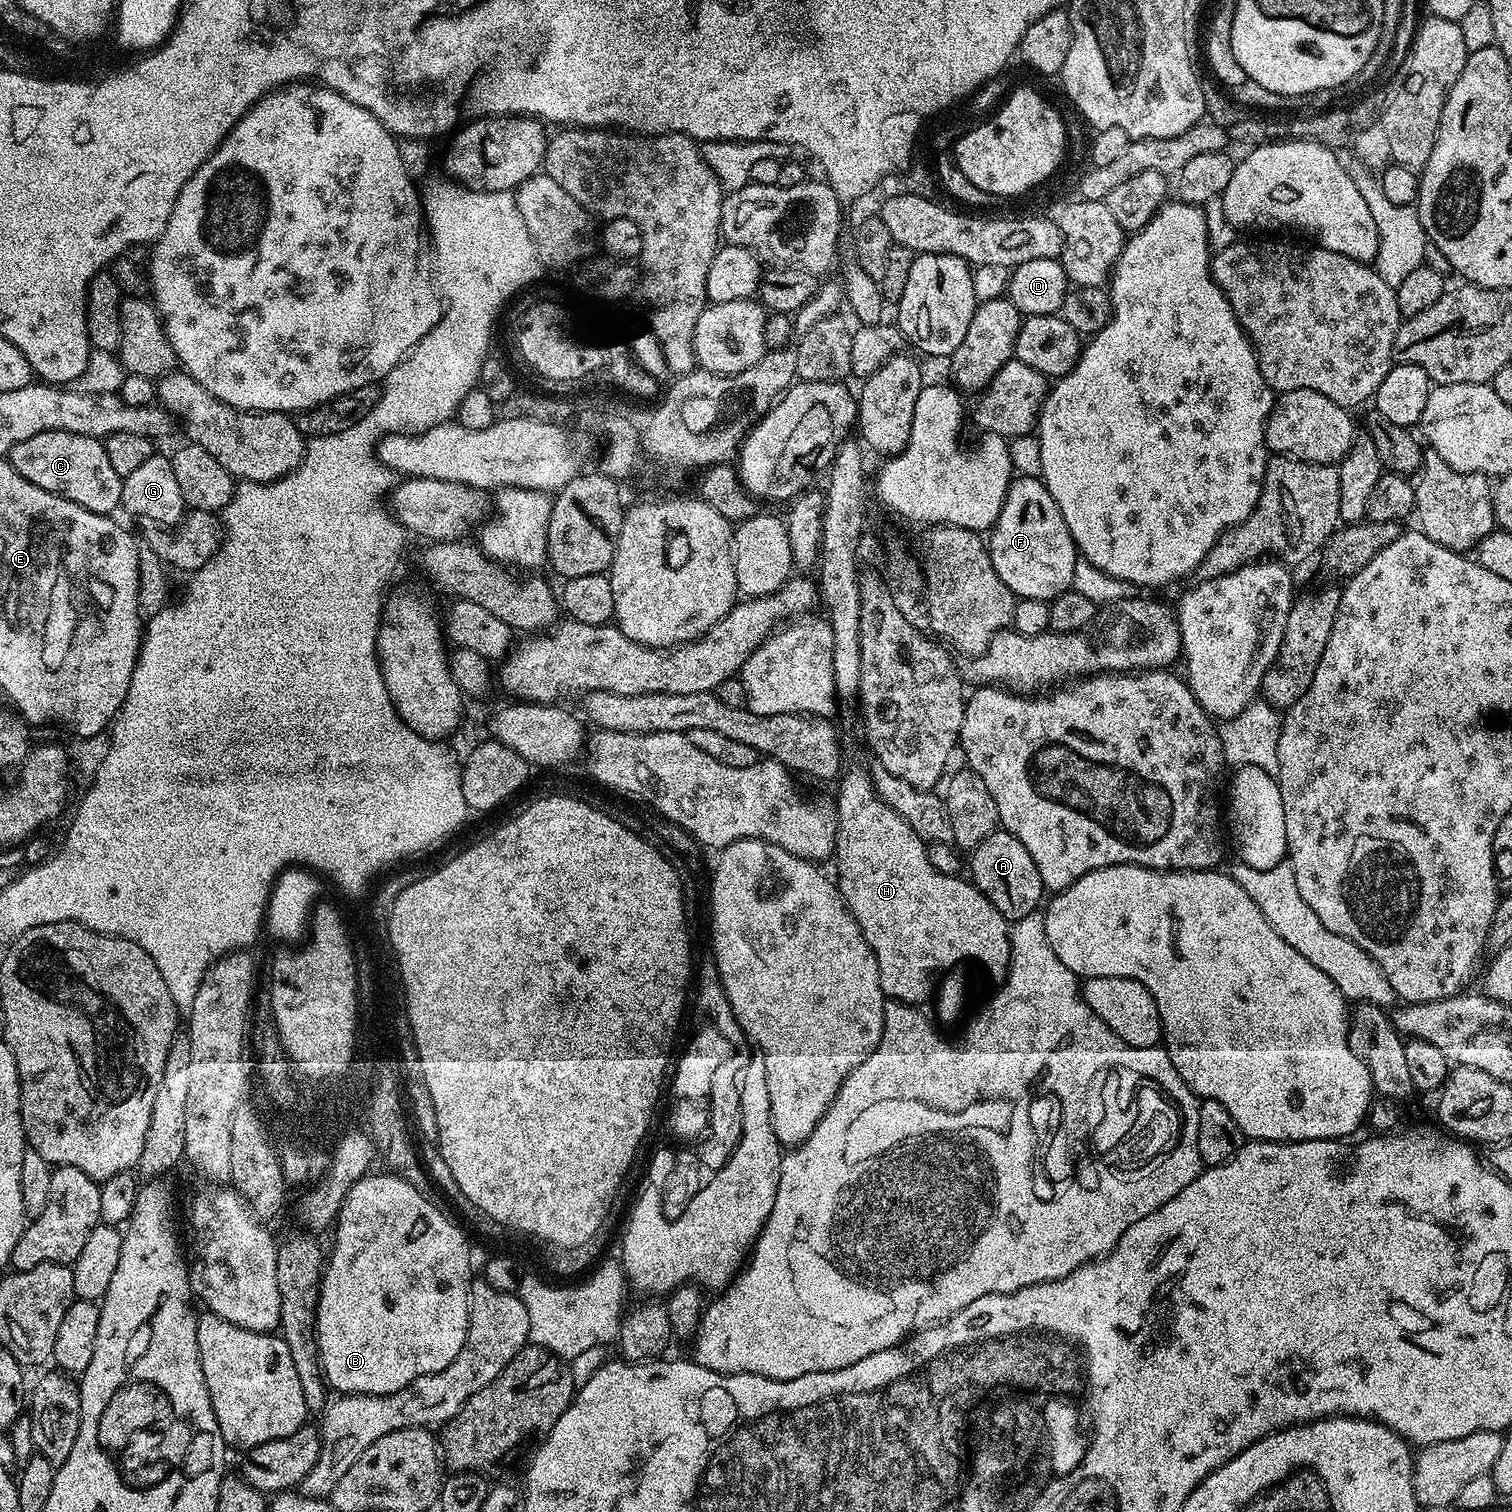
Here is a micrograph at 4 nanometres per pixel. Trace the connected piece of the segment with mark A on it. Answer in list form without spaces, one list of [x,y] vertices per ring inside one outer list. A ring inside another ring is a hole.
[[[997,830],[991,832],[977,848],[971,849],[972,876],[971,883],[1004,915],[1004,919],[1015,922],[1026,918],[1041,906],[1040,899],[1046,896],[1042,882],[1042,874],[1038,874],[1038,866],[1034,858],[1026,851],[1026,846],[1018,842],[1018,838],[1009,832]]]

